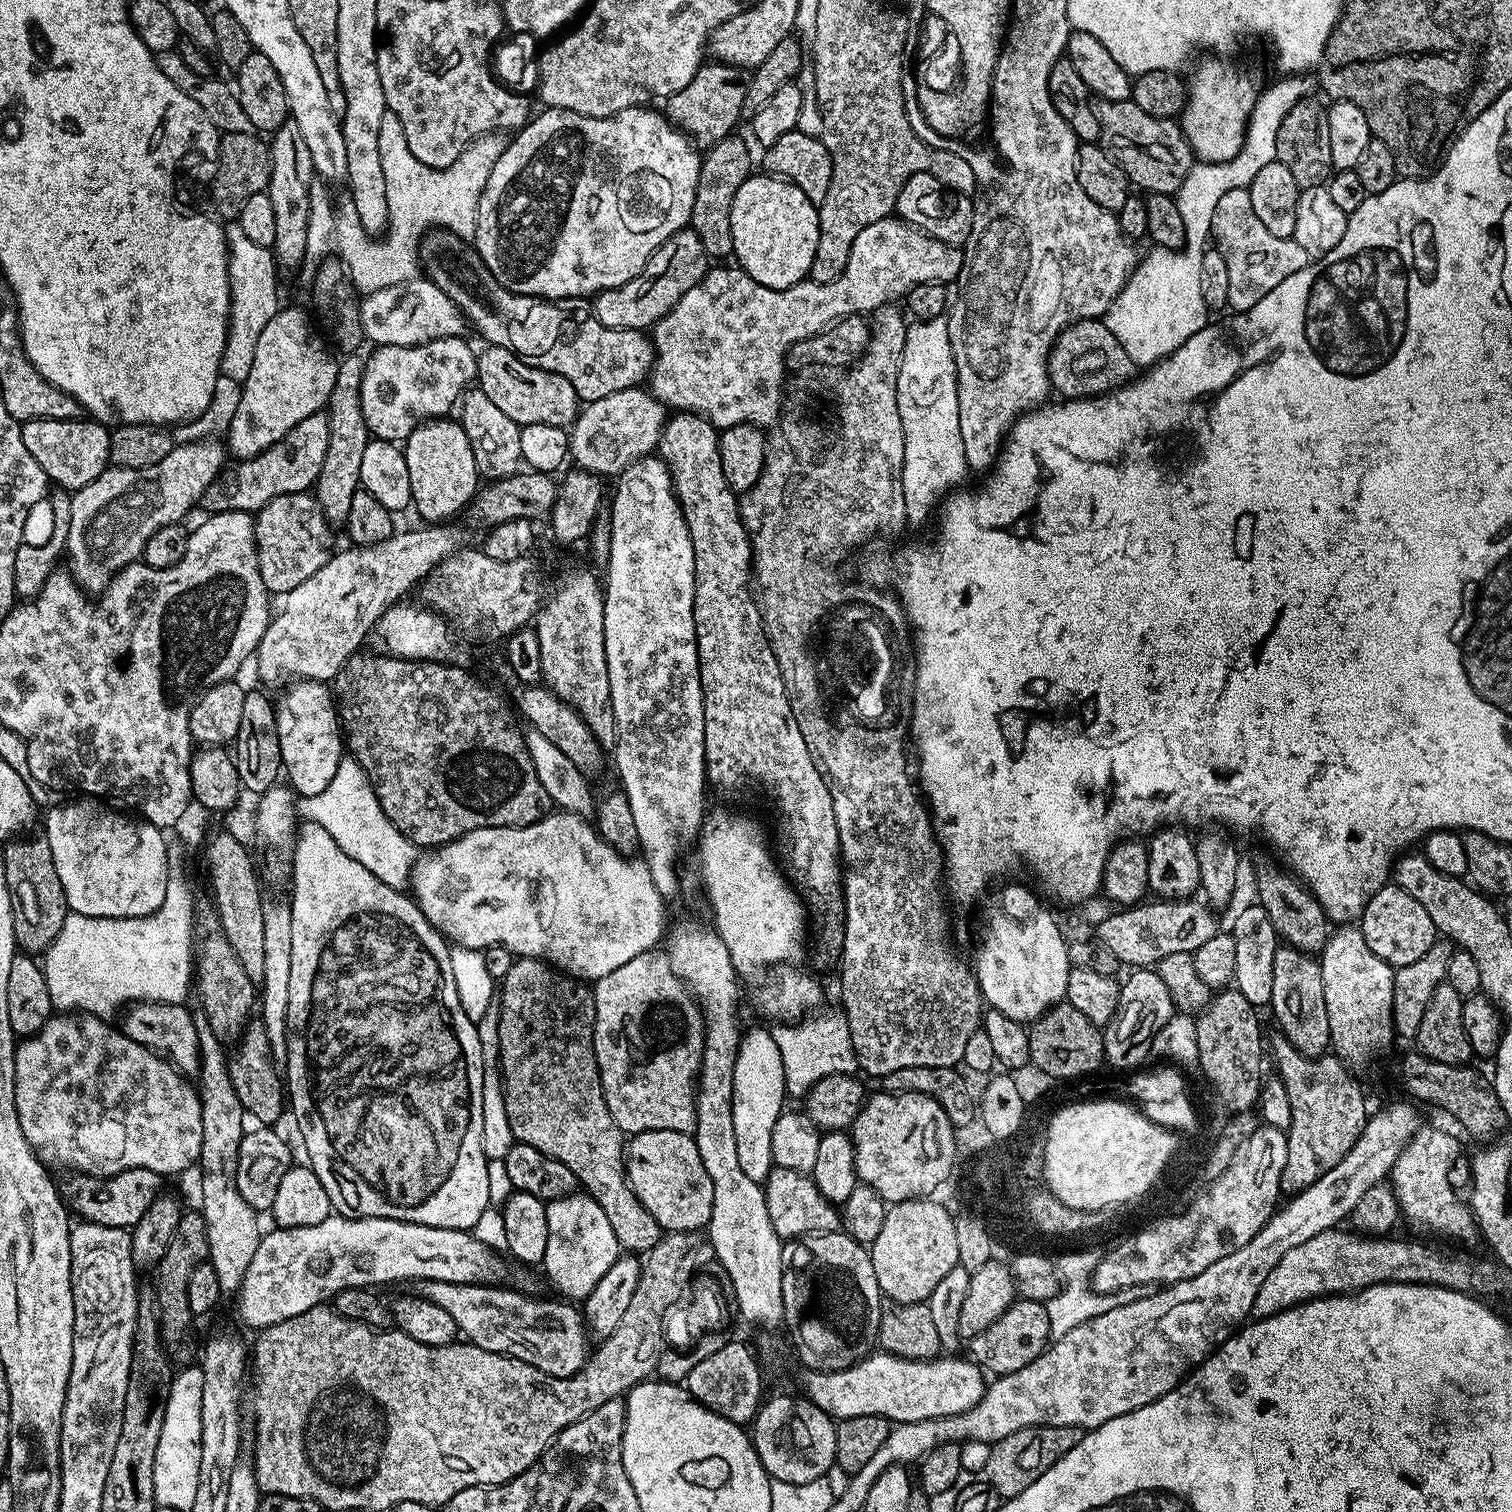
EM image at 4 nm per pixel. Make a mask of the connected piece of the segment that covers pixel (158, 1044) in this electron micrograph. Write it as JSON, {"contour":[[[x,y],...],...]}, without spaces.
{"contour":[[[137,1000],[123,1009],[118,1028],[134,1042],[146,1046],[157,1056],[171,1062],[177,1072],[192,1078],[200,1071],[200,1047],[193,1013],[186,1009],[184,1004]]]}

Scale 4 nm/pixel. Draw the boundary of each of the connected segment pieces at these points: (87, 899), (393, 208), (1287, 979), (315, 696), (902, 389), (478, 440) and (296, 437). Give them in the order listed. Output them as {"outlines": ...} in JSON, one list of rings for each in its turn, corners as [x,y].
{"outlines":[[[[99,799],[65,800],[65,804],[56,802],[47,809],[42,834],[50,842],[54,870],[58,870],[62,890],[66,890],[69,909],[94,918],[142,918],[154,914],[162,906],[162,898],[166,898],[169,841],[144,821],[147,819],[125,814]]],[[[385,112],[382,118],[382,130],[378,130],[378,154],[382,154],[382,171],[386,174],[386,206],[388,207],[388,227],[383,233],[382,241],[384,244],[376,244],[377,242],[373,237],[369,236],[363,230],[356,230],[360,228],[358,222],[358,214],[354,210],[354,202],[351,198],[344,198],[340,204],[340,216],[344,219],[344,224],[348,228],[353,228],[356,232],[340,232],[336,236],[336,244],[340,247],[339,255],[342,257],[347,269],[348,275],[354,285],[355,291],[360,294],[367,294],[374,290],[386,290],[387,288],[396,288],[400,284],[405,284],[408,280],[417,279],[418,273],[421,271],[420,267],[420,241],[424,239],[425,232],[433,228],[444,228],[447,232],[458,234],[463,240],[471,241],[476,234],[476,211],[478,210],[478,198],[482,194],[482,190],[486,186],[486,178],[490,178],[490,170],[494,170],[494,162],[498,162],[500,155],[504,153],[504,145],[506,143],[505,137],[500,134],[489,134],[487,136],[479,136],[473,140],[464,153],[460,155],[454,163],[448,168],[431,168],[422,162],[418,162],[418,158],[414,158],[414,154],[410,154],[410,146],[406,146],[406,134],[402,134],[402,122],[398,122],[398,118],[392,112]]],[[[1287,946],[1277,947],[1274,954],[1274,994],[1270,1005],[1279,1031],[1302,1055],[1317,1057],[1329,1051],[1330,1017],[1326,1014],[1326,990],[1322,970],[1315,955]]],[[[296,680],[289,683],[284,697],[275,705],[278,744],[281,762],[297,797],[322,794],[338,770],[338,762],[345,759],[346,740],[342,735],[340,717],[336,711],[334,692],[319,680]]],[[[948,316],[913,321],[907,330],[906,345],[903,350],[902,367],[898,374],[898,414],[901,415],[905,443],[902,484],[906,503],[907,520],[911,527],[924,523],[930,512],[937,507],[943,494],[957,489],[968,475],[965,462],[965,446],[962,430],[959,429],[957,366],[954,362],[953,348],[950,346]]],[[[477,386],[465,391],[458,404],[459,412],[458,422],[466,430],[466,438],[470,438],[470,450],[474,450],[476,471],[485,481],[501,480],[521,471],[524,455],[519,424],[508,418],[505,411],[498,410]]],[[[321,410],[314,414],[310,414],[308,418],[304,418],[292,430],[285,434],[285,436],[278,442],[274,442],[272,446],[266,449],[264,452],[259,453],[257,456],[250,457],[248,459],[237,459],[233,468],[231,466],[225,467],[221,471],[220,475],[216,477],[214,482],[210,482],[207,489],[204,491],[204,497],[202,499],[202,508],[204,506],[205,513],[211,514],[214,512],[251,512],[253,514],[260,511],[260,509],[266,506],[266,502],[270,502],[274,498],[278,498],[282,494],[294,494],[295,492],[309,491],[315,485],[318,474],[322,470],[322,461],[326,458],[326,446],[330,444],[330,422],[328,421],[327,411]]]]}

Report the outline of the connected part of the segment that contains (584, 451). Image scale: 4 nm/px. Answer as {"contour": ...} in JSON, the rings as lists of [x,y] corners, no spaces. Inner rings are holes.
{"contour":[[[637,386],[587,401],[570,428],[570,456],[577,469],[601,478],[615,478],[630,462],[649,455],[659,445],[666,423],[666,408],[651,391]]]}

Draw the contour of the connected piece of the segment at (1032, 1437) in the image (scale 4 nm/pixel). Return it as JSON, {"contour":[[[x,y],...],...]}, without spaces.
{"contour":[[[1030,1426],[1010,1434],[1006,1438],[995,1441],[990,1448],[990,1456],[982,1473],[983,1479],[994,1489],[1001,1498],[1020,1496],[1026,1486],[1038,1482],[1058,1458],[1062,1458],[1085,1434],[1085,1429],[1074,1426]]]}

